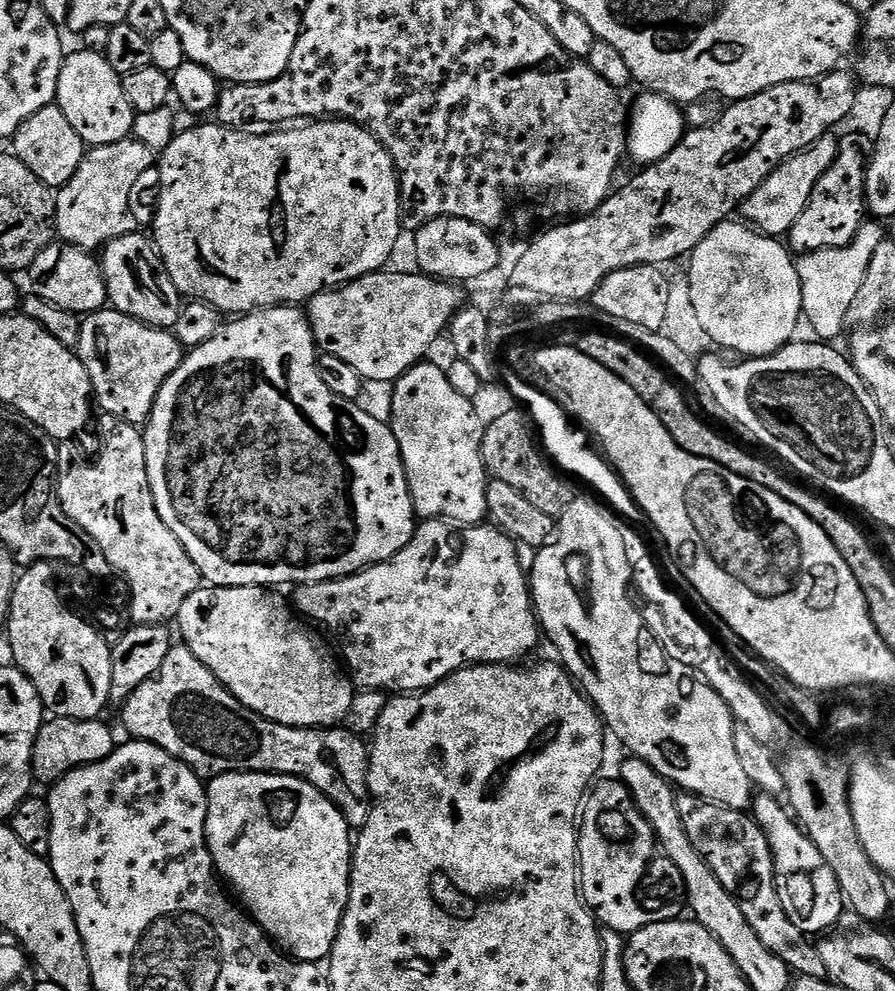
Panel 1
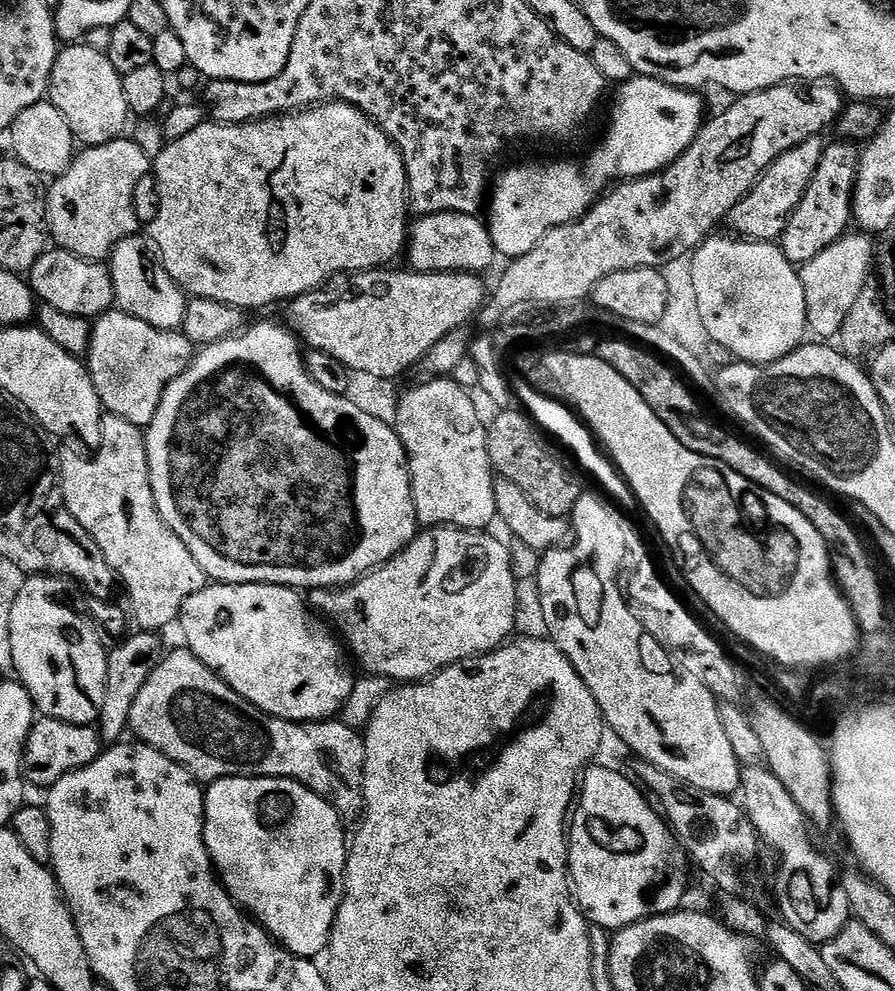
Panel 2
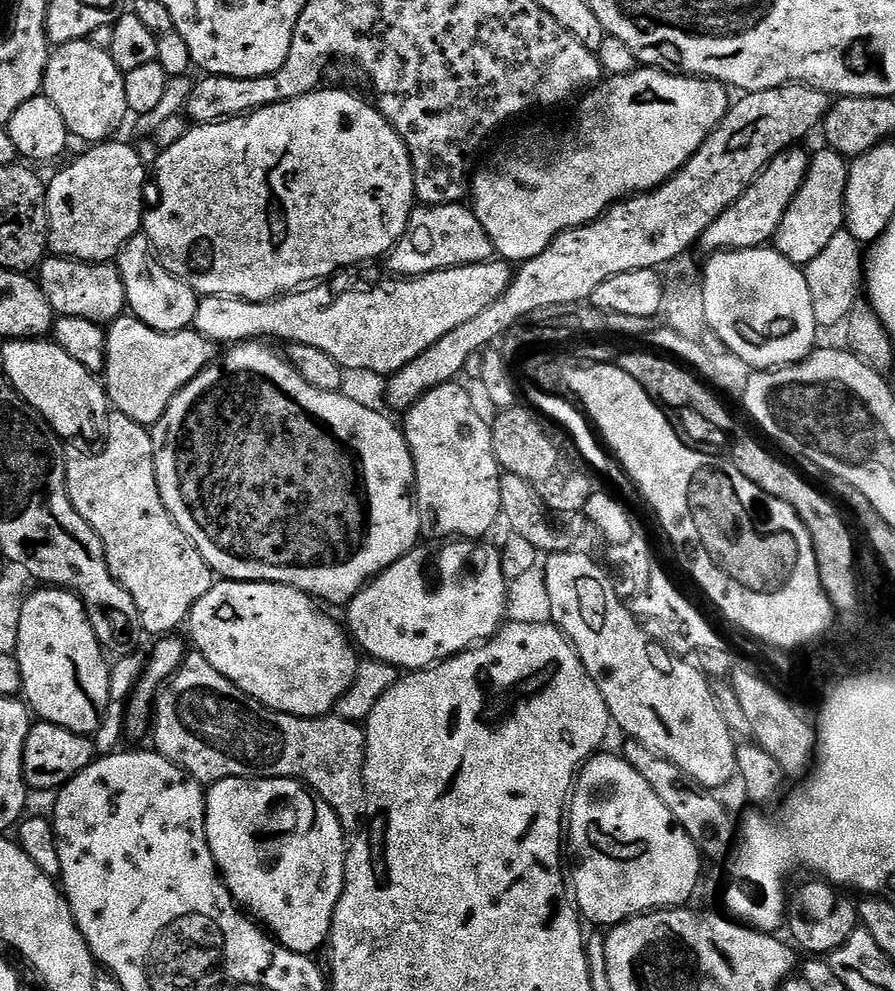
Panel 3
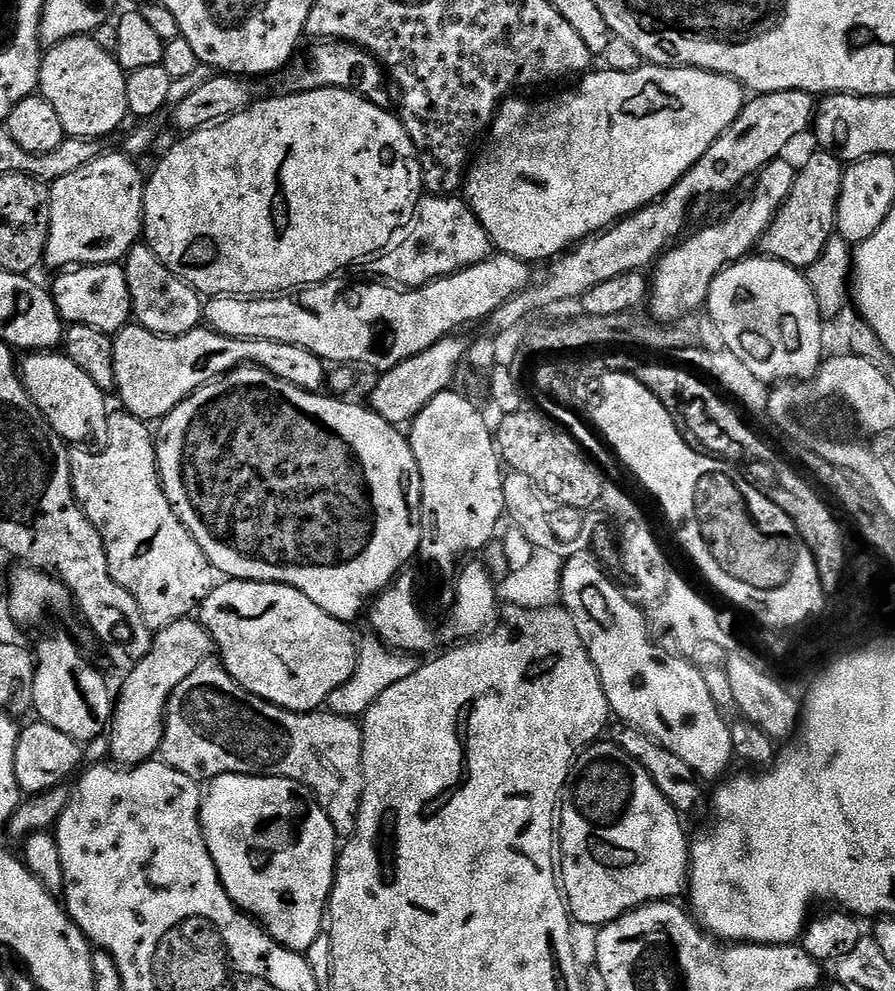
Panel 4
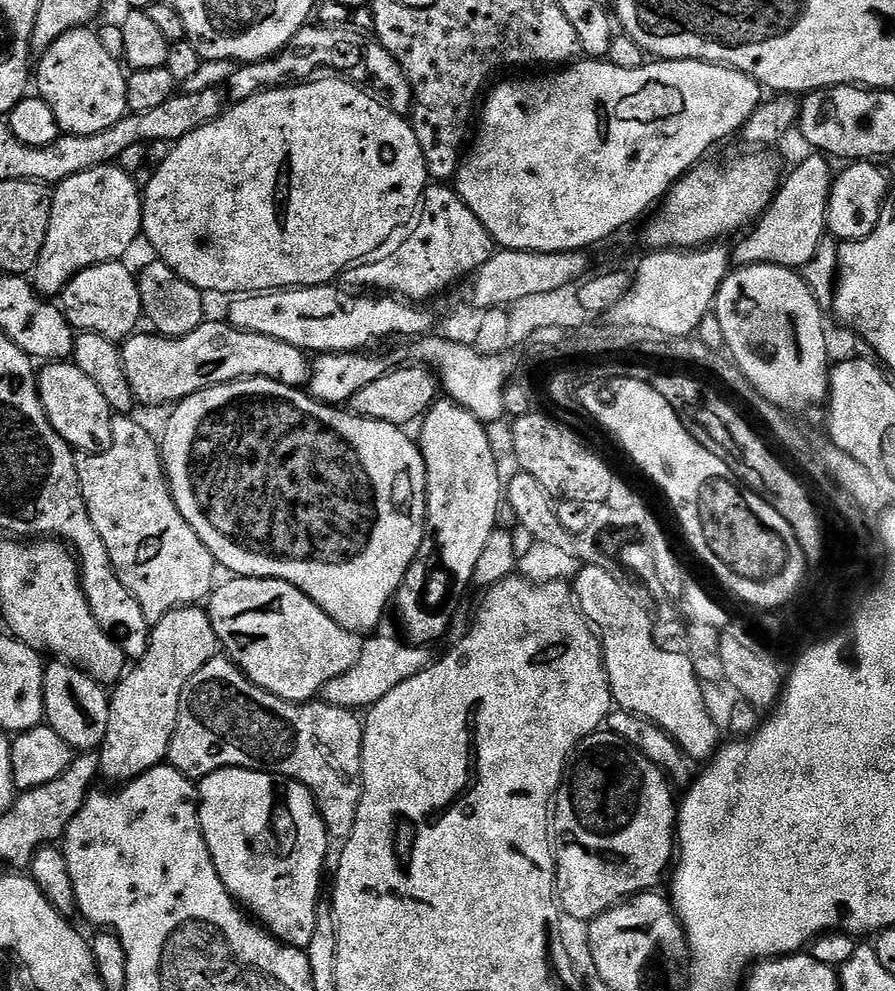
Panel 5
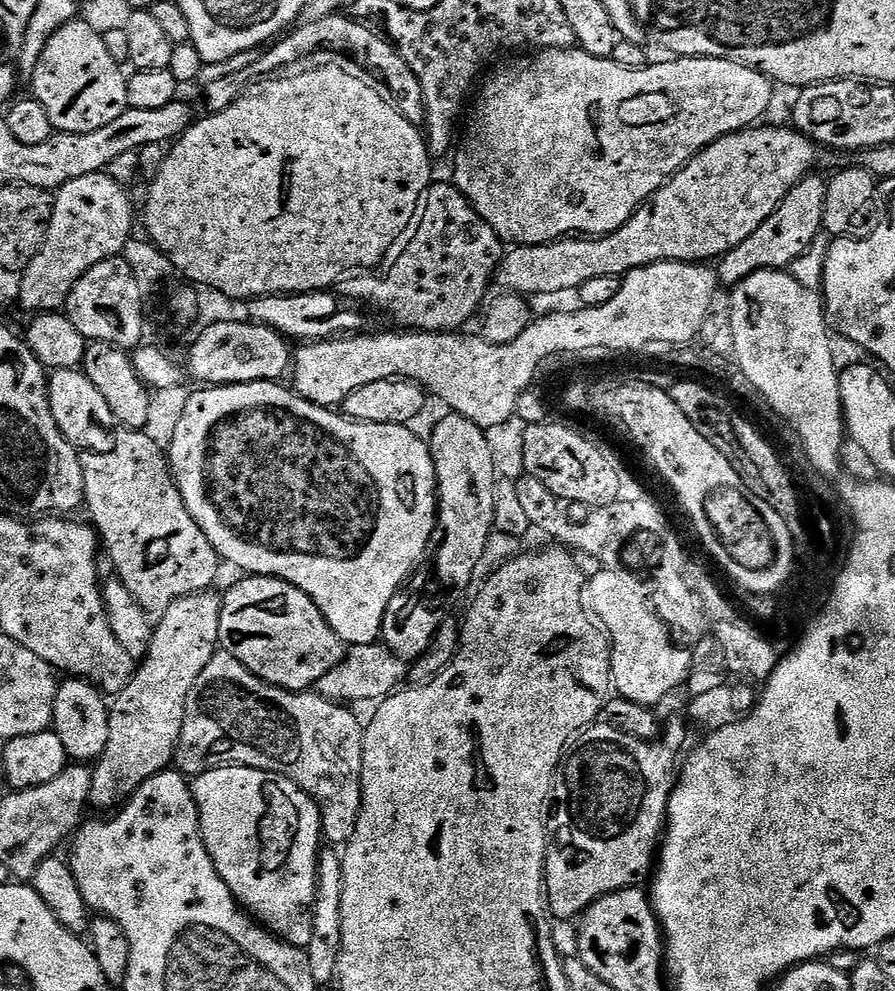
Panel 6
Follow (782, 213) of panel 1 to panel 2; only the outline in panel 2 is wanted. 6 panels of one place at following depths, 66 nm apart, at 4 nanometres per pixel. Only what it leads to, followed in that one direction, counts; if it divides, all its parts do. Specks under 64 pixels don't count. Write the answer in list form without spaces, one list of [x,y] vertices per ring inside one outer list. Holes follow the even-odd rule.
[[[823,135],[811,136],[806,142],[794,146],[786,154],[777,156],[776,161],[760,175],[760,181],[730,210],[726,221],[737,237],[747,238],[753,242],[776,242],[786,230],[788,220],[794,214],[798,202],[806,194],[814,174],[818,170],[818,162],[822,162],[822,154],[826,147]]]

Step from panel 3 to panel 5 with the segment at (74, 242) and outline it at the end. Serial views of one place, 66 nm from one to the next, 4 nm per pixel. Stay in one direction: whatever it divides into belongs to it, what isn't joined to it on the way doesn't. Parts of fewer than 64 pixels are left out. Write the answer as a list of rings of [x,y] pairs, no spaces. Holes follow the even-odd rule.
[[[119,163],[103,164],[97,168],[86,170],[82,174],[74,174],[55,185],[52,194],[52,213],[50,226],[46,234],[46,242],[42,246],[42,254],[31,273],[30,280],[37,292],[45,298],[56,298],[64,291],[64,287],[82,270],[95,264],[105,264],[111,260],[123,261],[124,255],[132,248],[132,243],[142,236],[144,226],[144,201],[142,191],[135,185],[133,173],[120,168]]]

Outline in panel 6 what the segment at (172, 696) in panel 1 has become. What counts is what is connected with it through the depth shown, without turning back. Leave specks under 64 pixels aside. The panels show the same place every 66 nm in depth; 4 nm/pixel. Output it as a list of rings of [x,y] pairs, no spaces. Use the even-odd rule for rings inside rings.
[[[223,650],[198,674],[186,702],[186,718],[176,747],[175,767],[189,778],[215,768],[253,768],[290,778],[318,806],[322,836],[329,845],[346,846],[354,838],[362,806],[362,720],[351,707],[317,696],[315,691],[291,692],[258,678],[238,658]]]

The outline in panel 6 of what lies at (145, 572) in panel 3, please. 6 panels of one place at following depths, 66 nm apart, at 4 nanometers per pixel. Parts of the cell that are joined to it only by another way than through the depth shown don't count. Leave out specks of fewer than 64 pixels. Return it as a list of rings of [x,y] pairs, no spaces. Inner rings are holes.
[[[120,430],[116,434],[114,450],[110,450],[106,454],[80,452],[80,461],[84,479],[84,504],[86,509],[88,508],[89,514],[92,515],[90,520],[102,541],[103,551],[112,559],[112,564],[116,567],[115,575],[126,586],[126,590],[130,590],[130,594],[134,594],[134,598],[138,598],[138,606],[142,606],[142,610],[146,610],[146,614],[153,622],[159,620],[162,614],[166,614],[166,610],[170,610],[170,606],[174,606],[174,602],[178,602],[178,598],[189,596],[195,592],[206,592],[213,587],[212,583],[215,582],[216,575],[219,574],[220,567],[222,567],[220,555],[214,550],[214,546],[210,546],[210,542],[206,538],[206,534],[202,534],[198,522],[194,522],[194,518],[190,518],[190,510],[186,510],[186,502],[182,502],[182,494],[178,490],[176,479],[172,477],[165,449],[159,448],[153,439],[147,437],[144,430]]]

